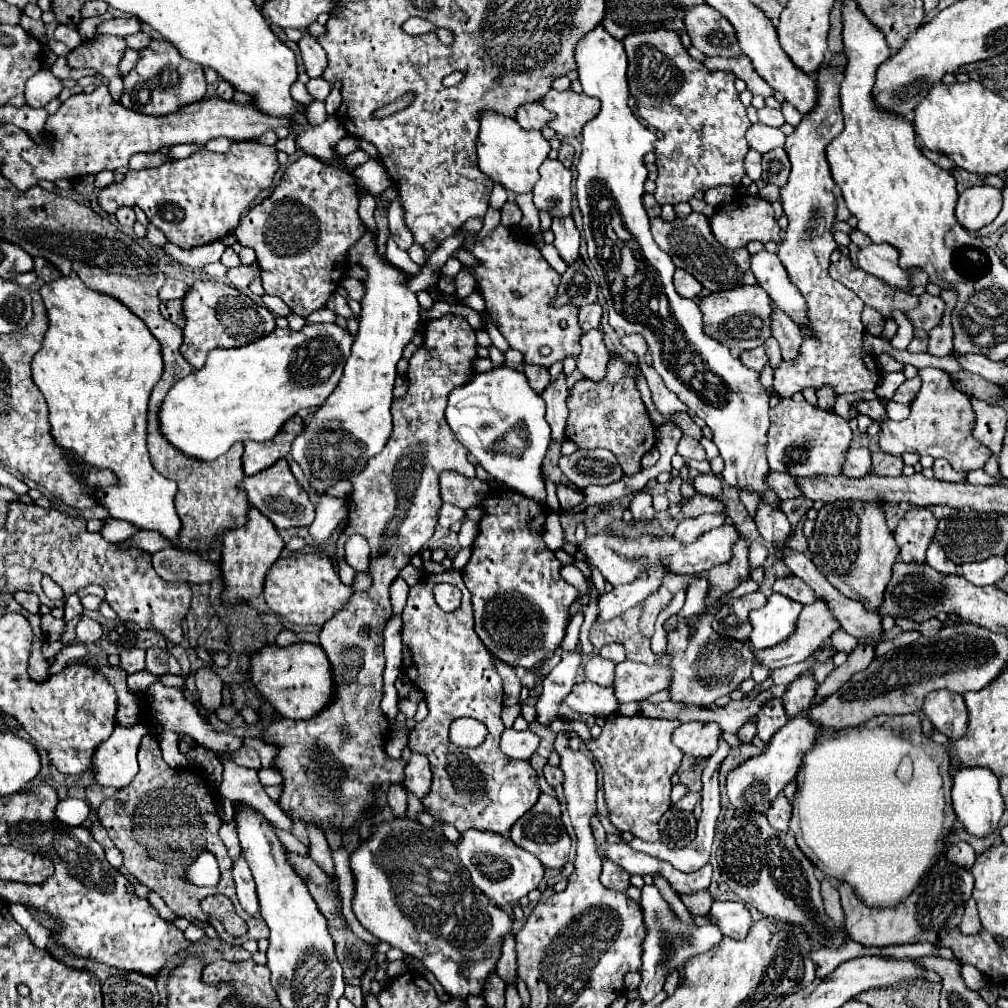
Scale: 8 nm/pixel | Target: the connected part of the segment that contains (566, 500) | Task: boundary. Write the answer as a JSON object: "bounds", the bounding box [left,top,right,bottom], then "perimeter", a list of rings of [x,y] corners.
{"bounds":[556,484,584,508],"perimeter":[[[556,484],[556,494],[558,494],[558,500],[560,500],[560,506],[562,508],[568,508],[568,506],[578,506],[582,504],[584,496],[574,492],[570,486],[566,484]]]}

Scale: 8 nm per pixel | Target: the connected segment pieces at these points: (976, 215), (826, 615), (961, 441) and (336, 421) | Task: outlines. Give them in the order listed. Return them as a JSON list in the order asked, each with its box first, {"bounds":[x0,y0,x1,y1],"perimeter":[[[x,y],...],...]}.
[{"bounds":[956,188,1002,232],"perimeter":[[[968,188],[960,194],[956,204],[958,222],[976,232],[982,226],[990,224],[1002,208],[1002,192],[998,188]]]},{"bounds":[754,600,840,670],"perimeter":[[[816,600],[814,604],[804,606],[804,610],[798,618],[796,632],[788,640],[780,642],[780,646],[772,646],[772,650],[756,650],[754,662],[768,670],[804,662],[838,628],[840,628],[840,624],[832,616],[830,608],[822,600]]]},{"bounds":[880,368,992,472],"perimeter":[[[922,368],[918,374],[922,378],[922,388],[910,404],[910,416],[902,422],[884,420],[880,424],[880,448],[894,456],[916,452],[920,456],[930,454],[932,458],[946,458],[958,472],[972,472],[982,468],[992,452],[972,436],[976,416],[970,404],[970,396],[960,392],[952,384],[950,374],[946,374],[944,370]]]},{"bounds":[290,232,420,494],"perimeter":[[[366,232],[350,250],[348,260],[364,266],[368,270],[368,278],[364,280],[366,296],[362,298],[362,314],[360,314],[360,328],[356,334],[356,340],[352,344],[352,354],[346,360],[344,374],[340,382],[336,384],[334,392],[326,398],[324,406],[314,414],[312,422],[304,426],[300,436],[292,444],[290,456],[300,464],[304,470],[304,476],[308,478],[312,490],[318,494],[326,494],[328,488],[332,488],[340,480],[350,480],[358,470],[366,466],[366,462],[380,454],[380,450],[386,446],[390,432],[392,432],[392,416],[390,416],[390,404],[392,404],[392,388],[396,380],[396,364],[402,358],[402,348],[412,340],[420,326],[420,304],[416,300],[416,294],[406,288],[406,276],[402,276],[398,270],[394,270],[386,260],[378,258],[376,254],[376,240],[372,232]]]}]

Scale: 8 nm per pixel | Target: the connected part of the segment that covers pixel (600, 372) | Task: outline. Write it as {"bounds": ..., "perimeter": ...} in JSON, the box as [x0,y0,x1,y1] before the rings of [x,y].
{"bounds":[578,330,612,382],"perimeter":[[[588,330],[582,340],[582,352],[578,356],[578,370],[584,374],[584,378],[600,382],[606,372],[606,364],[612,358],[612,352],[606,348],[602,340],[600,330]]]}

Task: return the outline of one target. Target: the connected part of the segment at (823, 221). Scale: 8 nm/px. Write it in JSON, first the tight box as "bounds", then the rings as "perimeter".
{"bounds":[776,54,880,398],"perimeter":[[[834,54],[818,72],[818,104],[802,118],[794,132],[786,138],[786,152],[792,164],[788,184],[780,190],[784,214],[790,220],[786,238],[778,248],[788,276],[798,286],[808,302],[808,320],[816,330],[816,338],[804,336],[800,356],[796,362],[780,362],[776,368],[776,392],[782,398],[790,398],[794,392],[802,392],[806,386],[818,390],[830,384],[838,394],[856,394],[860,390],[874,390],[880,372],[874,356],[862,350],[864,326],[860,314],[864,302],[844,284],[836,282],[828,274],[830,254],[838,248],[832,236],[832,222],[836,218],[836,200],[832,194],[834,180],[826,162],[826,146],[842,132],[842,112],[838,102],[838,86],[844,74],[844,58]]]}

